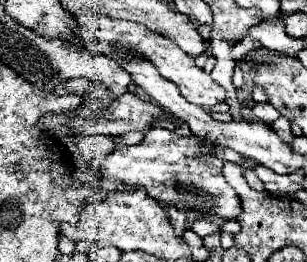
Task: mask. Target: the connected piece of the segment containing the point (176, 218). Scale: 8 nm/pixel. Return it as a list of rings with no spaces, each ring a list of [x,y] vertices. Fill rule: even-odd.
[[[165,205],[165,211],[167,211],[169,219],[171,219],[173,229],[175,229],[175,231],[185,231],[185,221],[187,221],[187,215],[185,215],[181,209],[177,209],[175,205]]]

